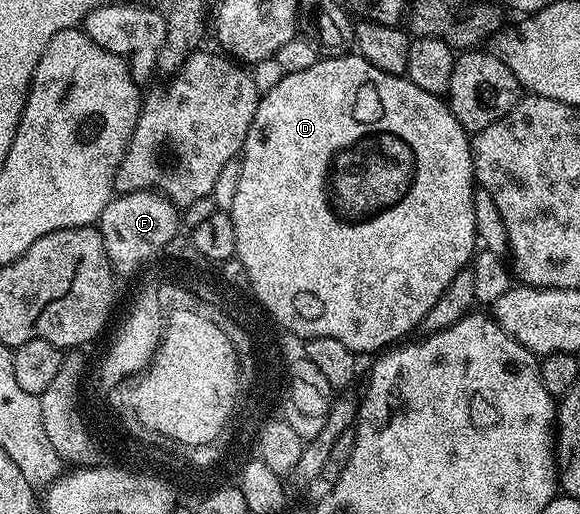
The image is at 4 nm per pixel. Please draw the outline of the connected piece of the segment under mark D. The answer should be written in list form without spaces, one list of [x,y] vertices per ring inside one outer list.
[[[348,55],[345,57],[329,57],[324,56],[322,59],[313,63],[313,67],[305,67],[305,71],[293,71],[292,73],[283,73],[280,81],[272,87],[271,90],[264,92],[259,98],[259,106],[253,115],[253,123],[247,132],[247,138],[241,150],[241,160],[239,165],[239,182],[235,185],[235,194],[231,197],[231,207],[229,206],[229,214],[233,223],[233,235],[235,236],[235,254],[236,258],[247,261],[247,270],[252,280],[255,281],[255,287],[259,298],[262,302],[270,306],[275,316],[276,326],[288,329],[291,333],[296,333],[302,339],[310,339],[312,337],[328,337],[329,339],[341,339],[341,343],[345,343],[345,347],[349,347],[356,355],[363,353],[378,354],[380,351],[386,350],[388,347],[394,346],[396,343],[402,342],[416,328],[422,326],[423,320],[429,314],[430,308],[437,303],[442,293],[449,283],[453,282],[457,273],[470,266],[477,252],[477,238],[475,236],[475,220],[473,219],[473,195],[477,188],[475,179],[475,168],[473,167],[473,155],[471,154],[471,137],[466,129],[461,127],[461,123],[457,123],[457,119],[453,115],[450,104],[443,97],[433,95],[429,91],[421,91],[421,87],[417,87],[417,83],[413,83],[407,76],[398,73],[386,73],[381,71],[381,67],[373,67],[373,63],[369,63],[358,55]]]

